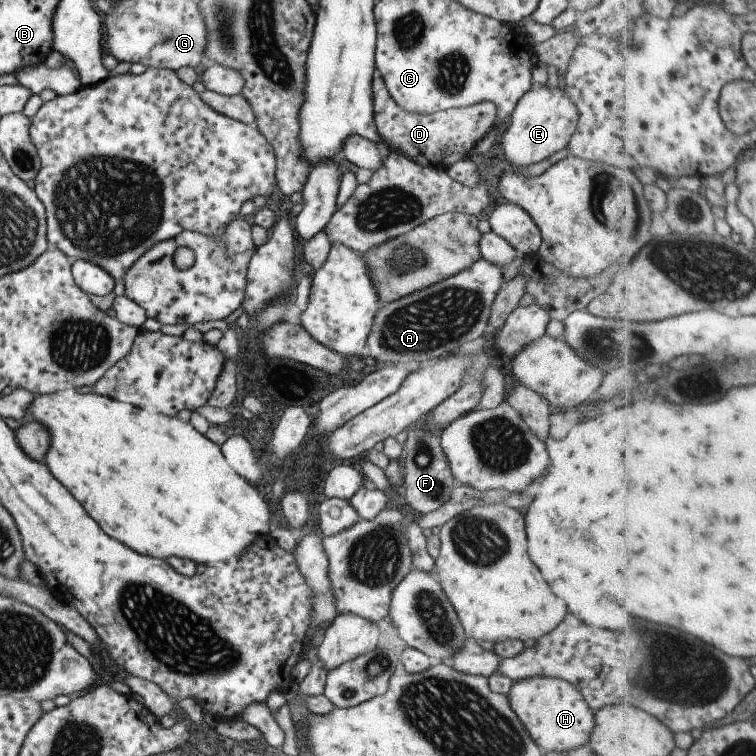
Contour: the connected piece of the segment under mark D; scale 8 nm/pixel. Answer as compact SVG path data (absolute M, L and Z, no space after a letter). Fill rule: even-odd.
M376 69L372 82L374 121L388 148L395 147L421 166L446 171L458 160L468 157L473 146L492 128L497 108L491 101L470 107L447 109L436 113L410 113L395 104L387 92L381 73Z

